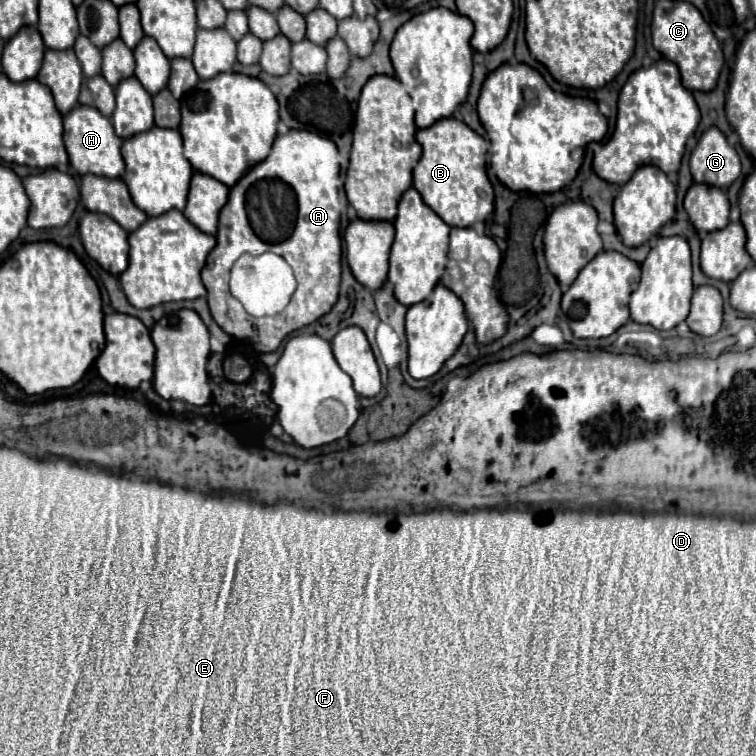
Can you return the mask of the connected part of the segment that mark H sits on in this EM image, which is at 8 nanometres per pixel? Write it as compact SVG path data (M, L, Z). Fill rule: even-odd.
M77 105L69 113L63 115L63 141L67 147L67 155L71 167L79 173L93 173L103 177L121 177L125 171L125 161L121 157L121 139L113 131L113 123L109 117L101 115L97 107Z

